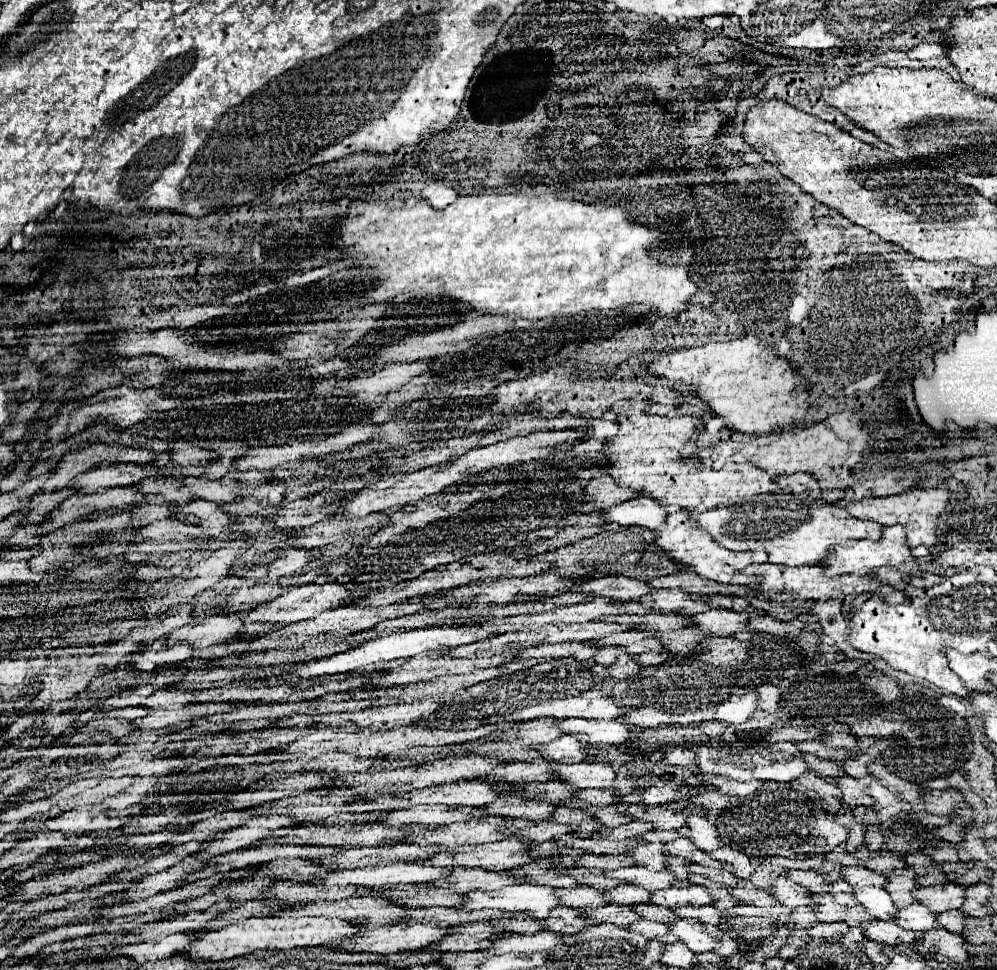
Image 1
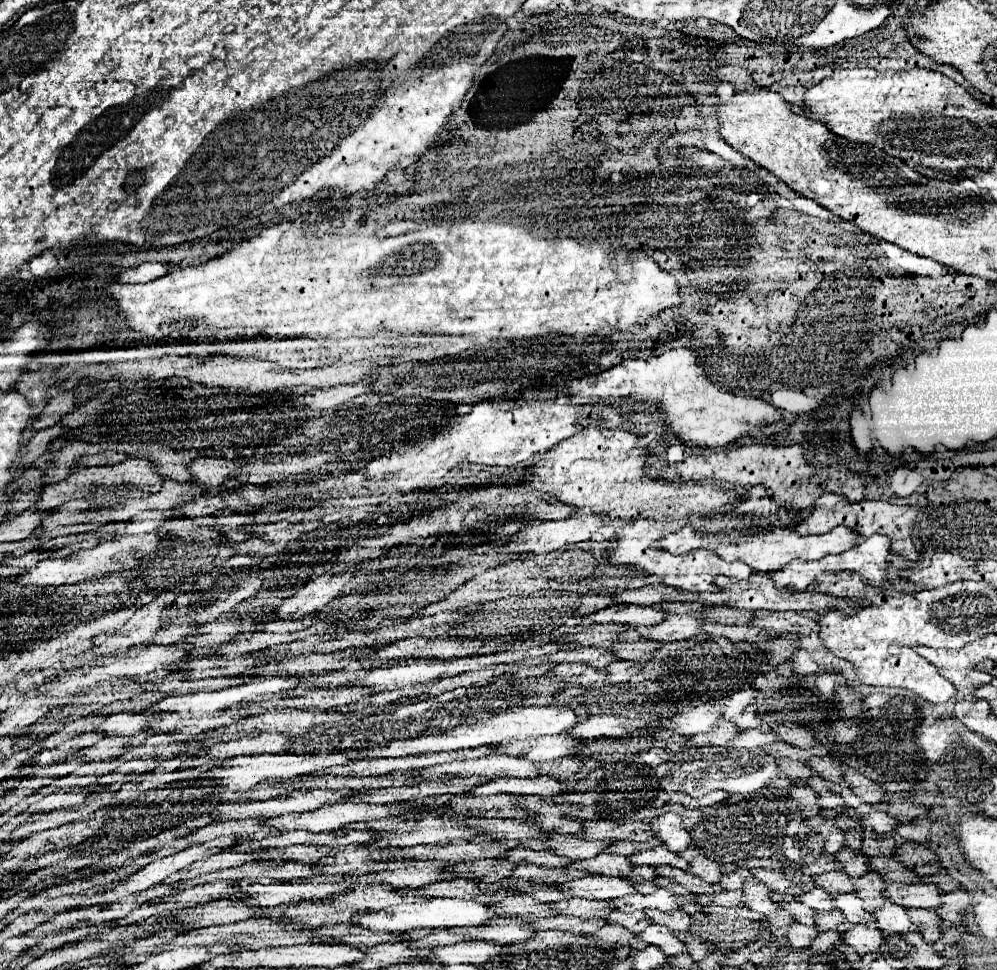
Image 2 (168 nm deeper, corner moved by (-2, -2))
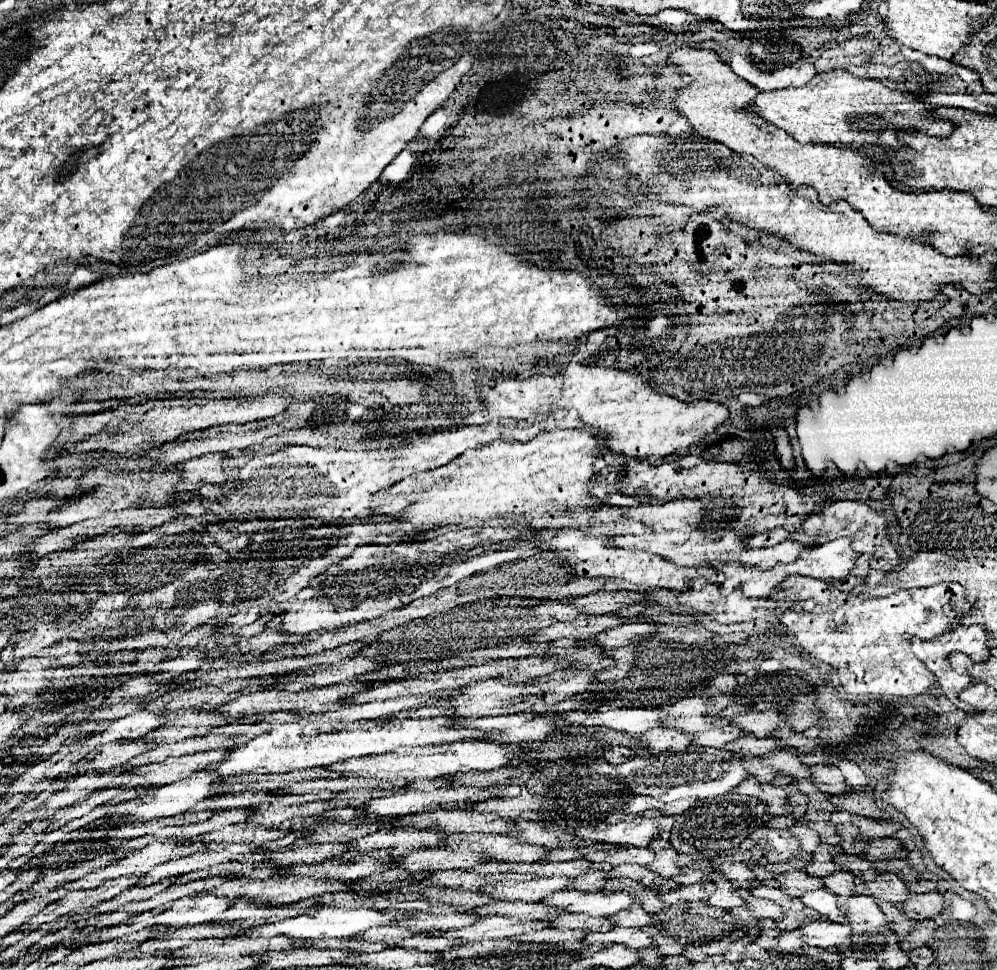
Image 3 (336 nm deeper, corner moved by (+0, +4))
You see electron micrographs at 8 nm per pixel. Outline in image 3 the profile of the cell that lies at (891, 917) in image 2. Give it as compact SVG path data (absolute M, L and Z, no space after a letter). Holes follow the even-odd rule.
M854 895L846 903L846 915L848 915L848 923L856 933L870 933L878 927L888 925L888 919L880 909L880 905L872 897L864 897L864 895Z

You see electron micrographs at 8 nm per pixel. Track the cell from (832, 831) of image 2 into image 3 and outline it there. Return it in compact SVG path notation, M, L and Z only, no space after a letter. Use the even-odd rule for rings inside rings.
M796 823L790 831L792 831L794 837L798 837L800 847L806 853L812 853L820 845L820 835L814 829L810 829L806 823Z

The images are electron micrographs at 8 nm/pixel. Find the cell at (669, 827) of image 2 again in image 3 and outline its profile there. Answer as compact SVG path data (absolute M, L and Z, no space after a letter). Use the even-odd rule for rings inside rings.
M638 815L632 821L620 821L608 825L604 831L578 831L578 839L592 839L602 843L626 843L632 847L650 847L654 839L660 837L658 819Z

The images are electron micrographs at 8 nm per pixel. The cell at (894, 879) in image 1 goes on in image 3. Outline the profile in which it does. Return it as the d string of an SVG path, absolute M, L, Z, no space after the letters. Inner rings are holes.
M838 871L838 873L830 875L830 877L826 877L824 885L826 885L828 891L834 891L836 895L842 897L842 901L846 901L848 897L854 895L854 891L852 891L854 881L856 881L856 877L850 871Z

